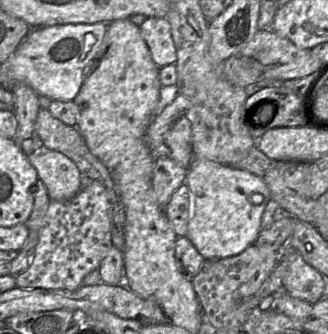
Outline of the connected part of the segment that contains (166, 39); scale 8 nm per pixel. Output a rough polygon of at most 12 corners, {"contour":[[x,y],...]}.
{"contour":[[147,18],[139,28],[157,66],[176,63],[166,18]]}

